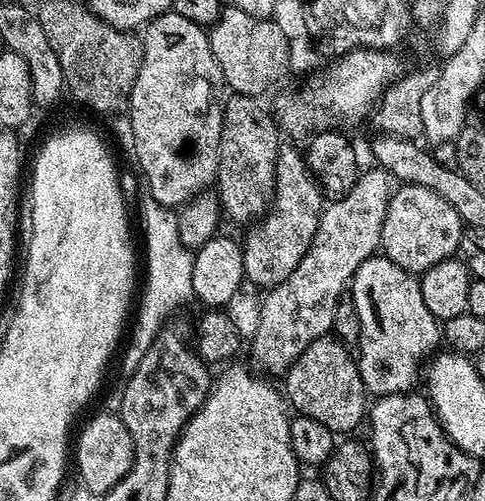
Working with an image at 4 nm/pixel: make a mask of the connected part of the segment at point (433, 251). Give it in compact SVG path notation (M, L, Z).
M407 183L391 194L388 213L382 226L380 251L396 261L400 269L421 273L432 269L432 265L440 265L440 261L458 255L463 230L462 218L456 209L452 209L452 205L448 205L448 201L444 201L444 197L440 197L440 193L432 193L432 189L424 185Z

